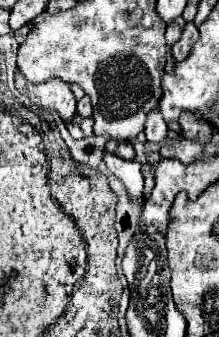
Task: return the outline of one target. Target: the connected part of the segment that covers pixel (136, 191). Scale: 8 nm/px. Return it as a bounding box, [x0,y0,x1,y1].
[103,153,143,199]

